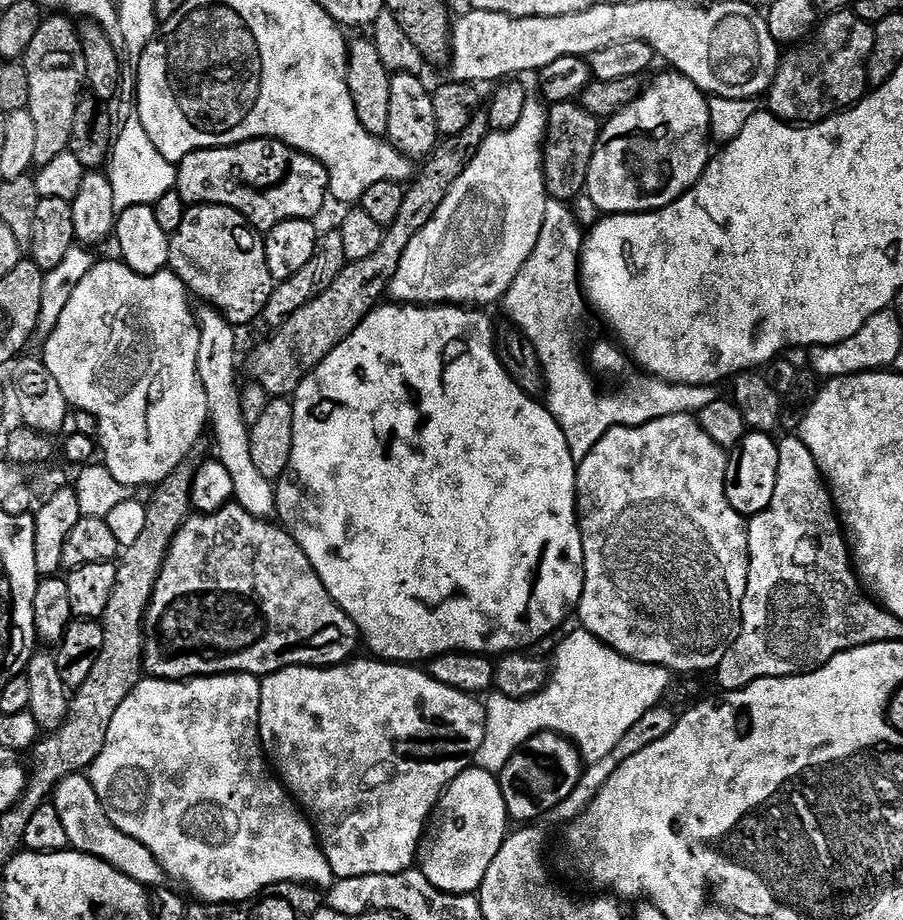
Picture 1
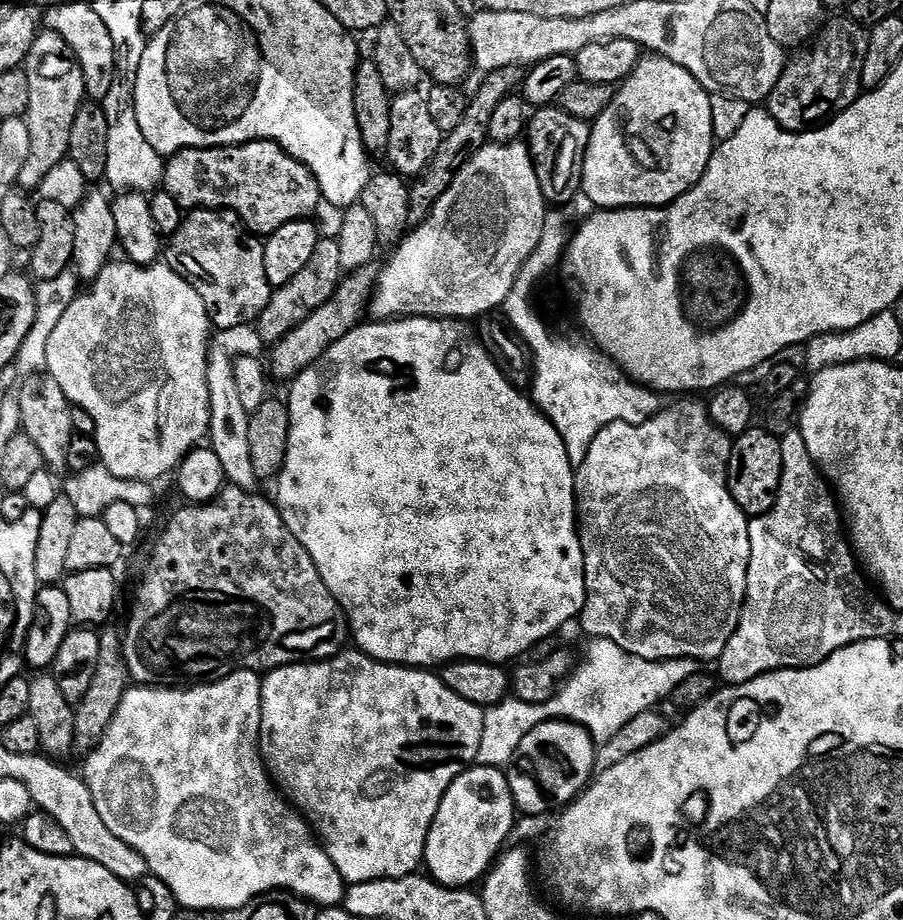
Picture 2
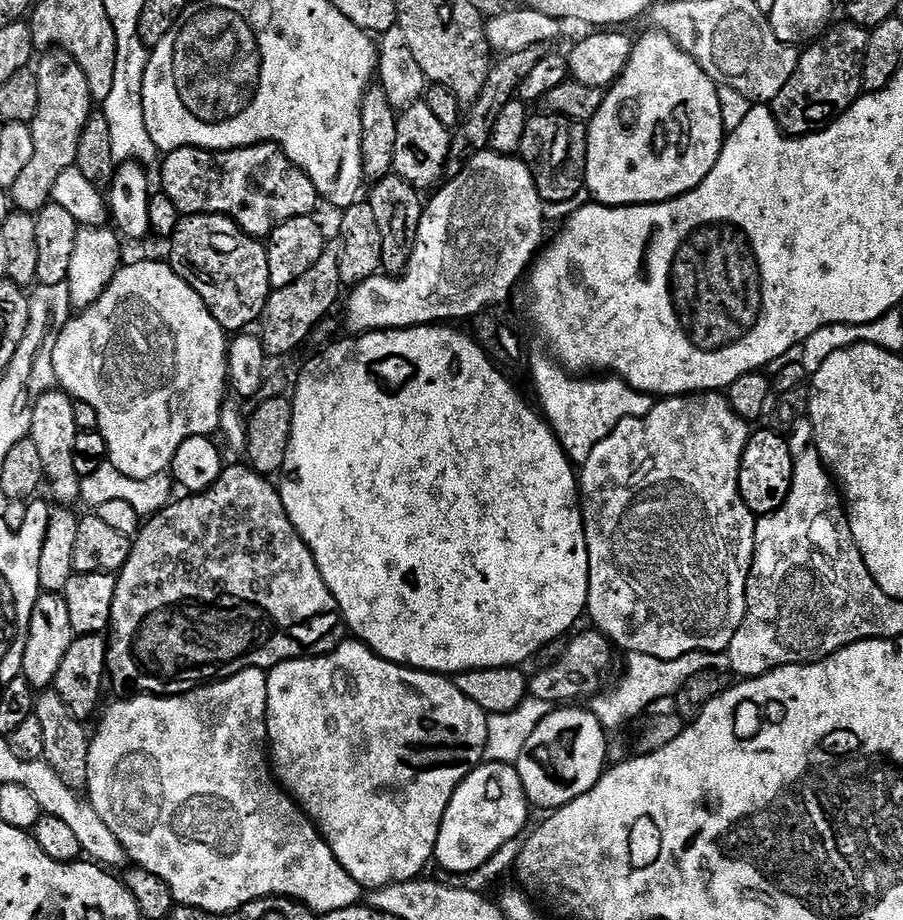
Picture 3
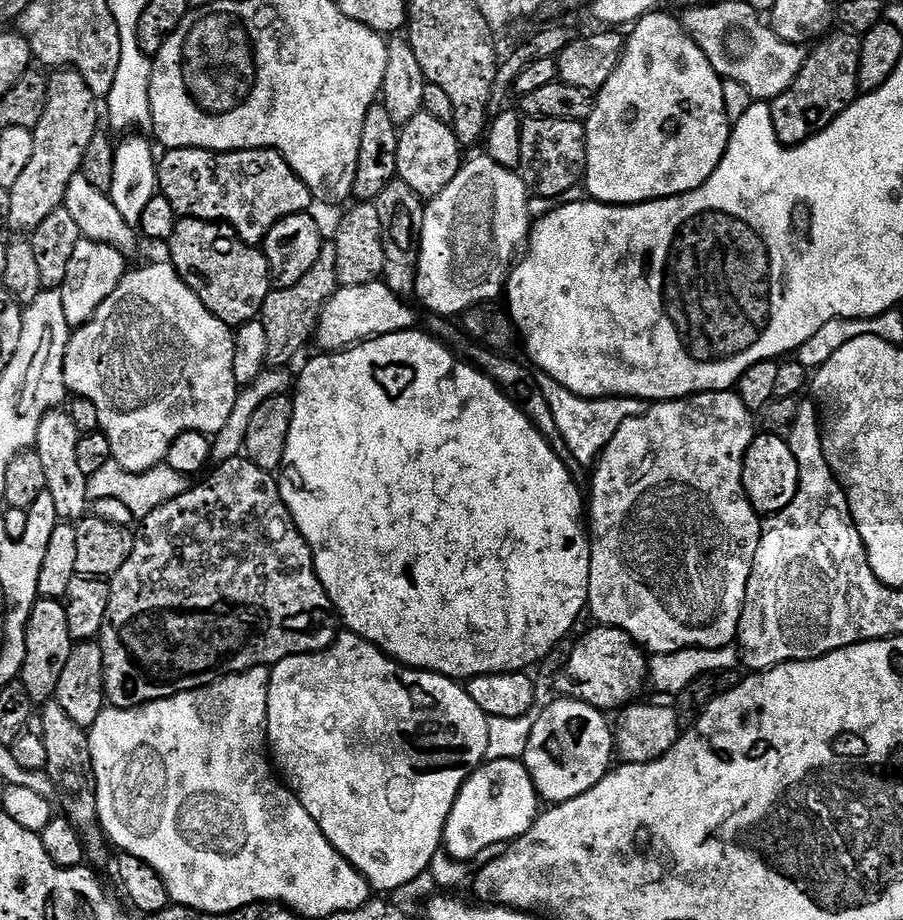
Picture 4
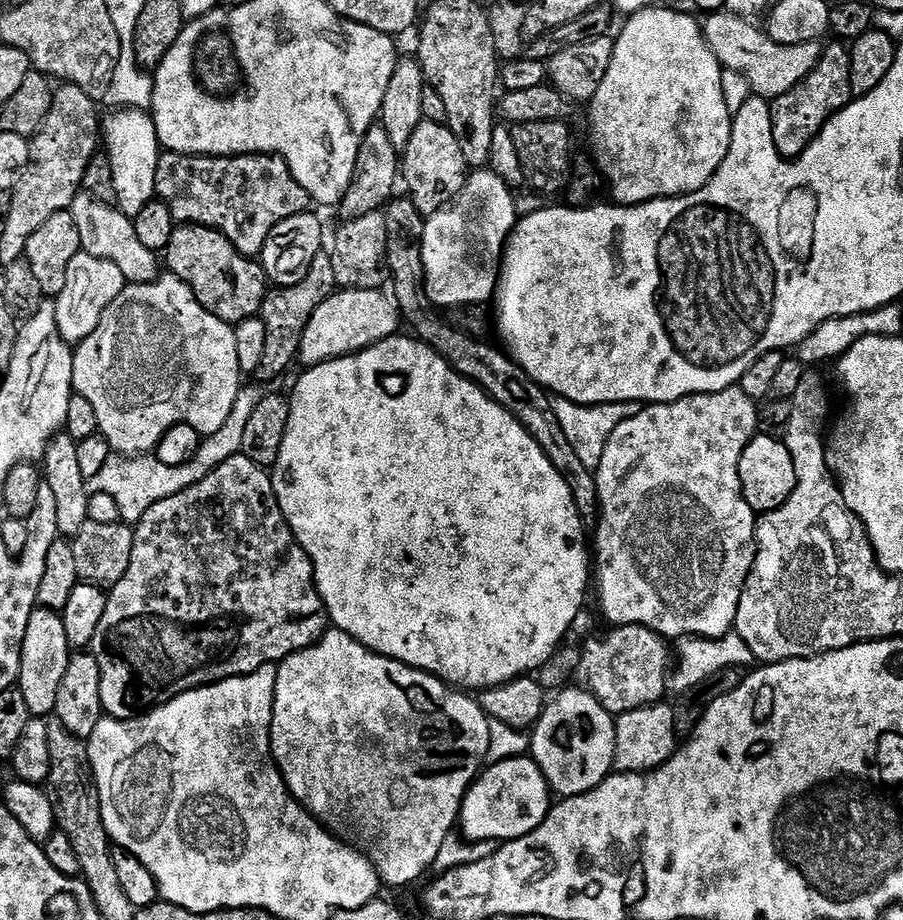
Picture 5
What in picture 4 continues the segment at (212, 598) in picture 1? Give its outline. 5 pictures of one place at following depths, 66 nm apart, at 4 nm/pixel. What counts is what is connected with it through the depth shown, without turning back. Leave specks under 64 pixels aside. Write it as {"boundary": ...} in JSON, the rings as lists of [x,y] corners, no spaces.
{"boundary":[[[243,455],[229,460],[221,460],[203,477],[201,488],[189,487],[178,498],[158,506],[149,516],[143,517],[144,524],[135,533],[130,558],[111,577],[110,606],[106,606],[106,618],[98,637],[104,663],[104,694],[107,703],[113,708],[140,708],[155,700],[165,700],[195,688],[204,688],[225,676],[238,672],[249,672],[251,668],[262,668],[276,664],[291,656],[301,656],[311,652],[321,652],[335,642],[338,635],[338,617],[326,590],[316,573],[316,563],[312,561],[312,550],[296,529],[296,523],[282,502],[280,485],[273,473],[254,466]]]}

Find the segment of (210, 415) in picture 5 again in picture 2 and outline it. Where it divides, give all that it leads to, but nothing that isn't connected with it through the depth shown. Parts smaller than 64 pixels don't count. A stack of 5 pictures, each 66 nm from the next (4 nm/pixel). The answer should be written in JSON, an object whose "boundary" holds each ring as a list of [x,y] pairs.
{"boundary":[[[109,262],[98,275],[91,281],[90,286],[85,287],[77,296],[74,302],[70,302],[70,310],[62,314],[62,319],[58,322],[58,327],[54,329],[54,334],[50,338],[50,346],[46,346],[46,362],[48,363],[47,375],[62,386],[62,394],[73,406],[85,408],[91,418],[94,418],[96,432],[94,435],[99,452],[99,463],[108,468],[112,474],[118,478],[127,480],[146,480],[156,482],[159,476],[171,473],[180,467],[181,460],[186,453],[191,452],[207,437],[210,426],[210,386],[206,378],[208,369],[208,349],[210,341],[208,339],[214,335],[212,321],[208,319],[208,311],[194,286],[186,282],[167,262],[157,262],[155,264],[133,264],[123,262],[116,264]]]}

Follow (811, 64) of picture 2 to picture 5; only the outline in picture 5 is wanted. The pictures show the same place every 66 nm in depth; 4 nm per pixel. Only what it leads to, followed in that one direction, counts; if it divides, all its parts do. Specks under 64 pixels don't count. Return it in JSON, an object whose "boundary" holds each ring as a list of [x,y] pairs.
{"boundary":[[[832,42],[820,53],[818,66],[810,70],[808,77],[786,94],[771,101],[772,137],[778,154],[785,158],[801,156],[812,144],[812,139],[826,126],[826,122],[852,103],[850,86],[850,48],[844,42]]]}

